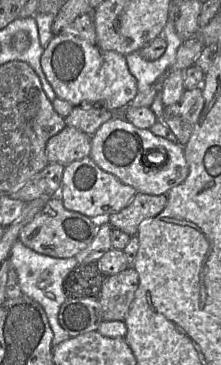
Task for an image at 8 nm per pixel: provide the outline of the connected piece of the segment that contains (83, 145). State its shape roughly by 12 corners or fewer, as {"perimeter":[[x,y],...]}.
{"perimeter":[[65,126],[46,144],[49,163],[90,156],[91,136]]}

